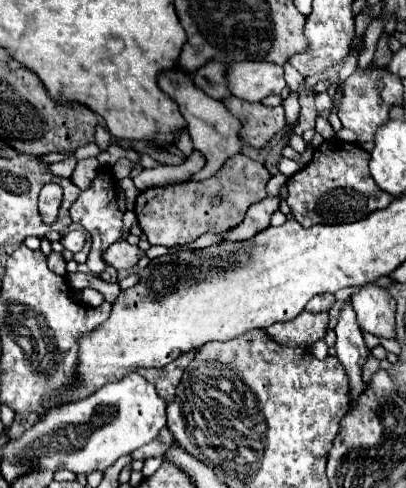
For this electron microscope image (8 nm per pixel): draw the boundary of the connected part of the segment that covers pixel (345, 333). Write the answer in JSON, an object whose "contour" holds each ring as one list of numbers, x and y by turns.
{"contour":[[347,300,341,308,339,322,335,326,336,356,345,366,349,380,351,380,351,402,357,398,357,394,363,392,365,382,361,380,361,366,365,364,367,358,367,346,363,342,362,331,359,330,359,324,355,322,355,310,351,302]]}

